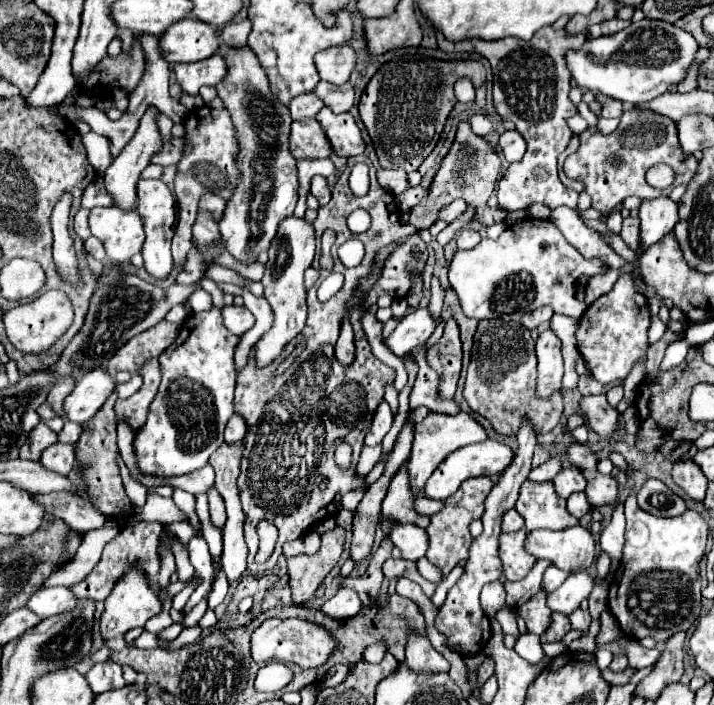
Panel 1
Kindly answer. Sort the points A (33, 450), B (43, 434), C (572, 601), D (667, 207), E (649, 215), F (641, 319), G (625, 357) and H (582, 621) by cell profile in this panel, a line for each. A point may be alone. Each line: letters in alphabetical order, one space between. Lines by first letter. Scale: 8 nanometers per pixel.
A B
C
D E
F G
H

